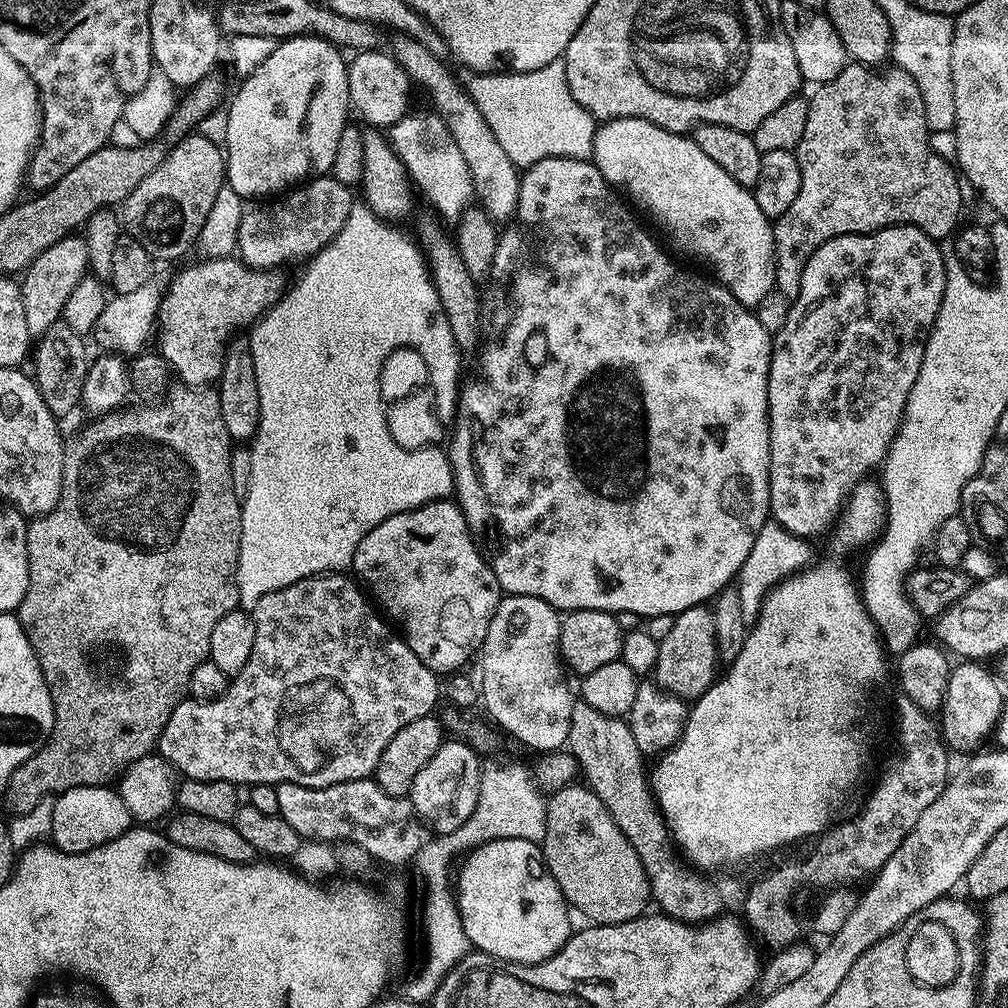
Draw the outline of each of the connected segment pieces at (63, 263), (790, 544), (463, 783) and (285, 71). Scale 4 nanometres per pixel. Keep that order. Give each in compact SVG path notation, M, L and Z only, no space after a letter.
M76 234L54 242L54 246L42 250L38 258L28 263L19 285L22 310L26 310L26 330L30 330L33 338L44 336L50 326L61 323L66 302L70 302L70 294L74 294L74 286L78 286L78 282L82 282L89 272L86 246Z
M771 518L765 522L762 530L756 532L754 546L750 546L750 554L746 562L742 562L740 575L734 584L738 590L738 602L742 604L742 618L748 625L755 624L762 602L769 592L785 577L803 569L813 559L808 544L807 539L795 536L793 532L786 530L777 520Z
M448 738L440 745L440 749L418 770L418 778L414 778L408 799L411 801L416 816L433 833L453 832L470 818L474 810L474 802L478 802L480 789L481 757L460 738Z
M293 36L291 40L279 41L276 50L270 54L268 58L262 61L253 73L250 73L249 76L243 77L242 83L244 83L244 85L237 90L236 97L232 100L232 105L227 105L226 108L229 118L229 129L226 131L226 182L231 185L232 189L235 190L238 195L243 198L249 198L249 196L260 196L256 198L272 198L277 194L283 194L317 176L331 173L334 154L338 154L338 138L342 138L342 130L349 123L348 112L350 113L350 101L348 99L348 64L346 63L346 60L343 60L340 56L343 56L341 49L337 48L336 45L332 44L329 40L321 40L319 36Z

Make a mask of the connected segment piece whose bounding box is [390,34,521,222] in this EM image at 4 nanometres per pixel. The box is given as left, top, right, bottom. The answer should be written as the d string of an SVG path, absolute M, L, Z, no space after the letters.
M403 34L393 35L390 55L399 64L400 69L408 76L413 85L416 84L428 95L430 103L436 107L436 112L440 115L439 123L445 124L447 135L458 146L462 158L472 175L472 186L476 198L480 198L479 203L490 215L492 220L501 222L507 221L515 213L518 204L518 190L520 189L521 173L518 166L502 150L502 142L494 138L494 130L490 130L490 122L478 110L474 98L469 94L467 87L459 80L442 61L433 49L427 48L413 37Z

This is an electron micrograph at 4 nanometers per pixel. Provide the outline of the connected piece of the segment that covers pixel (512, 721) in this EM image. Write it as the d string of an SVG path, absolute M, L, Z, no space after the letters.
M505 595L494 610L494 618L490 618L484 645L478 653L478 687L483 707L488 707L489 714L493 716L491 719L497 725L500 723L514 739L521 740L528 748L537 748L540 754L563 749L570 730L574 692L568 689L568 680L564 677L566 668L560 655L561 619L561 613L542 598Z

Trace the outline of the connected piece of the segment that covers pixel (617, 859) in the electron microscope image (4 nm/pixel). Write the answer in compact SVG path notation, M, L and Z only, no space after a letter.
M573 782L562 790L551 793L546 803L546 834L542 841L544 865L548 867L554 882L558 882L569 905L575 911L577 908L588 919L585 921L593 925L621 924L645 915L650 908L650 889L644 867L634 846L630 846L626 834L618 830L618 822L610 818L610 810L602 806L602 798L598 798L598 794L594 794L583 783Z

